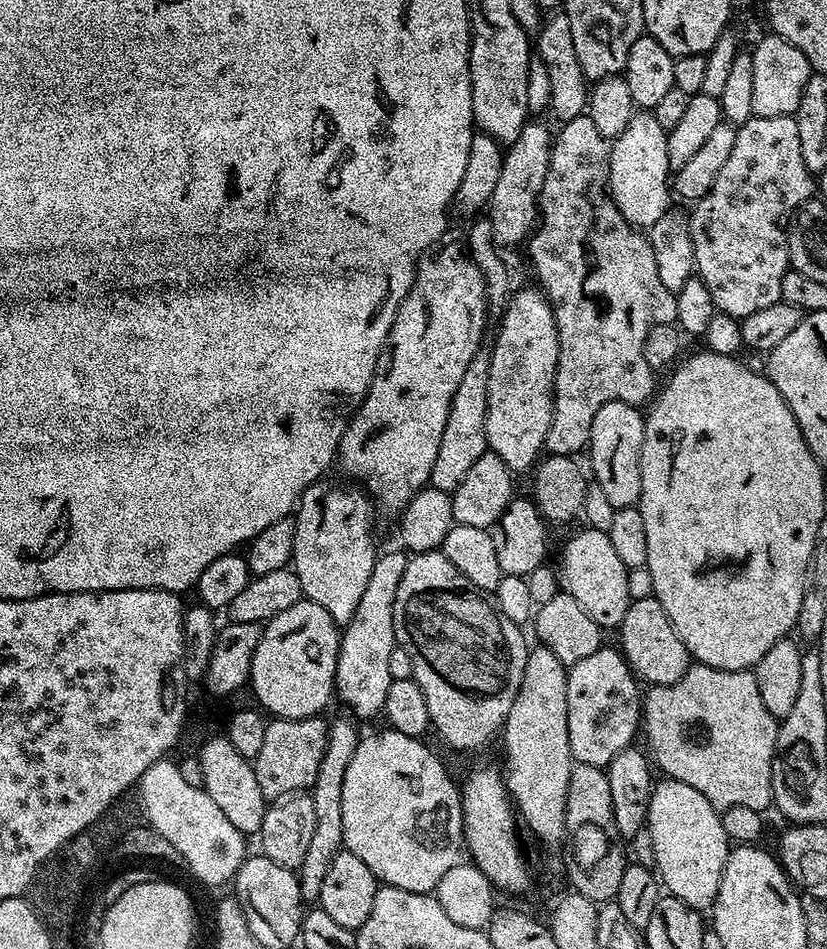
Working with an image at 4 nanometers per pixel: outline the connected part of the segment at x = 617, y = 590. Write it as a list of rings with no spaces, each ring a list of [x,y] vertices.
[[[587,526],[581,529],[577,536],[569,538],[568,545],[565,546],[564,553],[560,556],[560,564],[558,563],[560,583],[563,591],[568,592],[570,598],[574,598],[574,602],[578,602],[578,606],[582,606],[586,614],[590,614],[590,618],[594,618],[594,622],[601,630],[615,629],[622,622],[622,618],[626,618],[626,610],[630,606],[630,601],[624,596],[629,565],[624,564],[615,542],[611,540],[613,537],[609,533],[599,532]]]

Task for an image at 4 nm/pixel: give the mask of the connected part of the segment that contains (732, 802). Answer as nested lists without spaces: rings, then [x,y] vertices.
[[[689,663],[686,674],[678,678],[673,684],[658,684],[649,687],[642,696],[642,732],[648,735],[648,744],[652,747],[651,759],[655,767],[665,772],[665,777],[671,778],[677,784],[694,786],[706,802],[710,802],[717,810],[725,810],[732,806],[748,806],[751,810],[763,813],[766,808],[771,809],[772,803],[772,763],[774,762],[774,750],[776,749],[777,717],[772,716],[762,700],[761,691],[758,688],[758,678],[752,670],[718,670],[714,666],[705,664]]]

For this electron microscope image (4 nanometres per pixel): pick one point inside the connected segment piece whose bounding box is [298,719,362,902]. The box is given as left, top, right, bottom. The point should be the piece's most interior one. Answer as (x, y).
(327, 842)

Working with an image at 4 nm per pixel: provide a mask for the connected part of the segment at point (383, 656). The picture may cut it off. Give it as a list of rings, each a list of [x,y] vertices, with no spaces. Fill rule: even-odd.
[[[381,551],[374,562],[374,570],[370,570],[370,579],[366,581],[366,590],[358,602],[358,610],[354,610],[354,618],[343,625],[340,637],[340,653],[336,663],[335,699],[352,707],[351,715],[357,721],[368,720],[371,716],[379,717],[384,711],[386,690],[390,690],[390,650],[397,648],[396,635],[394,634],[394,598],[398,594],[398,582],[402,582],[402,570],[406,570],[408,556],[403,551]]]

